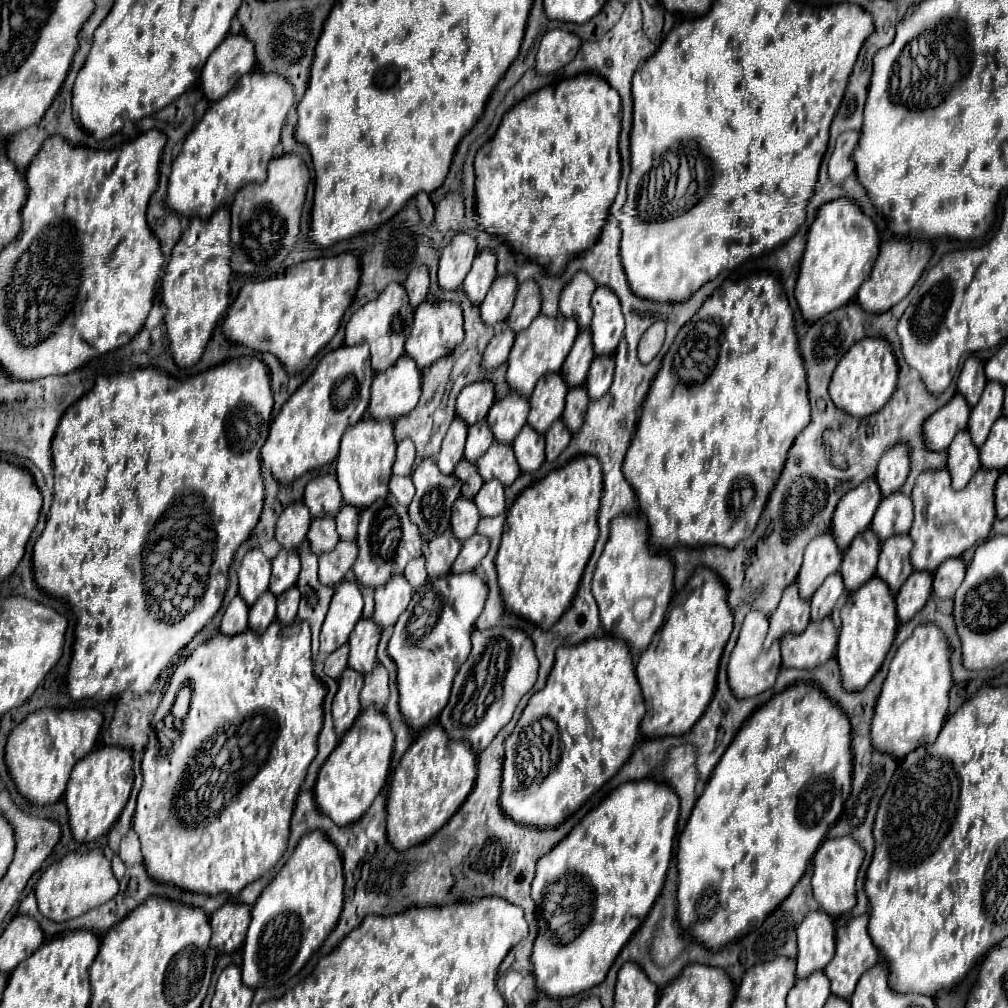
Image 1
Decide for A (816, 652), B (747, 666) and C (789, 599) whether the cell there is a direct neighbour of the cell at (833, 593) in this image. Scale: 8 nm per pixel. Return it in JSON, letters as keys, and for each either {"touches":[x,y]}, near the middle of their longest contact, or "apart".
{"A":{"touches":[820,620]},"B":"apart","C":{"touches":[809,610]}}

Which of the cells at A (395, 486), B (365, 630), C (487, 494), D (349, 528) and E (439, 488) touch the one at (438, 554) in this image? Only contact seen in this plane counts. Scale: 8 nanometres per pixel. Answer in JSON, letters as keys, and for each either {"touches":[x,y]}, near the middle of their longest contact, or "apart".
{"A":"apart","B":"apart","C":"apart","D":"apart","E":{"touches":[437,535]}}

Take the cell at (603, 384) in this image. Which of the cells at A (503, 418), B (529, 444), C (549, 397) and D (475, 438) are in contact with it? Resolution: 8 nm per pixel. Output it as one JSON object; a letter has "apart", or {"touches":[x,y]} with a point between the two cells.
{"A":"apart","B":"apart","C":"apart","D":"apart"}

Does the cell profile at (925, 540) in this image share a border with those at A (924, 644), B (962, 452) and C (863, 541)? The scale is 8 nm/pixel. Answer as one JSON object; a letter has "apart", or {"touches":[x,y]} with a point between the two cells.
{"A":"apart","B":{"touches":[965,485]},"C":"apart"}

